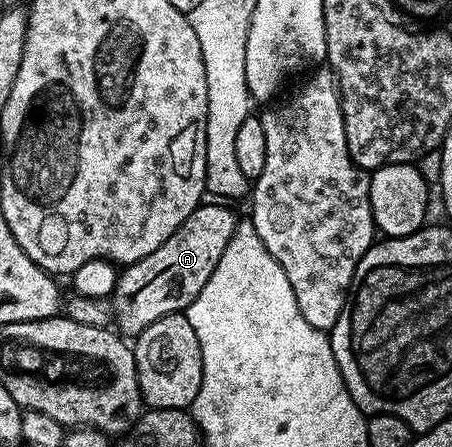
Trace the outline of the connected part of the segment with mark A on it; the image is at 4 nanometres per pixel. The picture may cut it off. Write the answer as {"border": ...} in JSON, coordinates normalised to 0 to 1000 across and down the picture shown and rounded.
{"border":[[[476,447],[462,452],[442,456],[405,494],[400,510],[392,510],[392,519],[383,519],[383,528],[374,528],[374,537],[365,537],[365,546],[356,546],[356,555],[330,564],[330,573],[321,573],[312,582],[288,588],[265,611],[254,638],[254,655],[241,669],[250,729],[265,749],[305,752],[321,734],[330,734],[330,725],[356,716],[356,707],[412,696],[414,685],[427,680],[427,671],[436,671],[445,644],[454,644],[454,626],[462,626],[462,617],[471,617],[471,600],[480,600],[480,582],[489,582],[489,564],[498,564],[498,546],[507,546],[524,494],[524,481],[502,463],[509,459],[487,456]]]}

